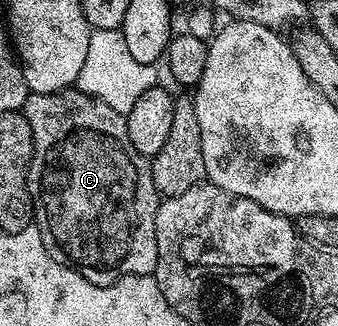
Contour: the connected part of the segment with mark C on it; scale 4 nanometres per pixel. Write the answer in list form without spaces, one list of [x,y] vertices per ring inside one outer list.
[[[76,90],[52,92],[51,94],[32,93],[25,100],[23,109],[27,122],[31,126],[33,139],[33,157],[29,163],[29,196],[33,199],[33,219],[35,226],[41,231],[43,246],[47,246],[47,254],[55,258],[55,262],[66,264],[80,276],[87,278],[92,284],[114,284],[125,276],[147,276],[157,270],[157,239],[155,238],[155,214],[159,203],[159,193],[153,181],[153,170],[150,161],[131,146],[131,138],[127,138],[127,126],[122,113],[111,110],[107,102],[99,102]]]

